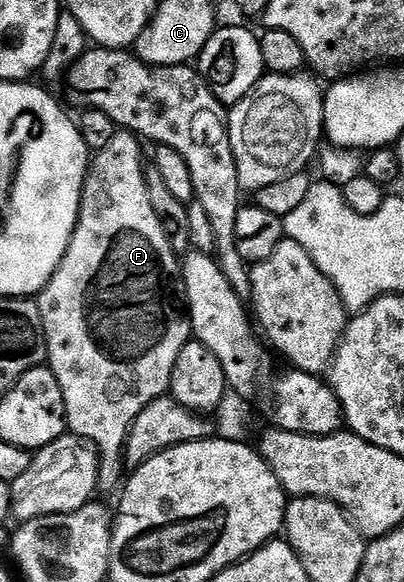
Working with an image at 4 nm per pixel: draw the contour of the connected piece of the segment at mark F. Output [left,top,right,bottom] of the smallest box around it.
[37,131,192,490]

